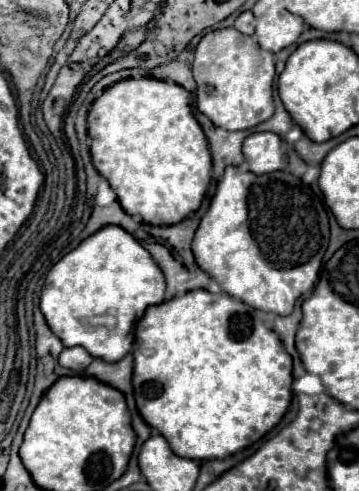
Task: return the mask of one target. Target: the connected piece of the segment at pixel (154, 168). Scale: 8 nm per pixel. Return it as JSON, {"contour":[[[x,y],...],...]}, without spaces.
{"contour":[[[128,78],[116,82],[94,100],[88,112],[88,136],[92,138],[90,152],[96,170],[110,182],[120,206],[128,214],[140,216],[148,224],[170,226],[200,208],[210,184],[212,158],[206,136],[192,114],[190,92],[184,86],[156,78]]]}

